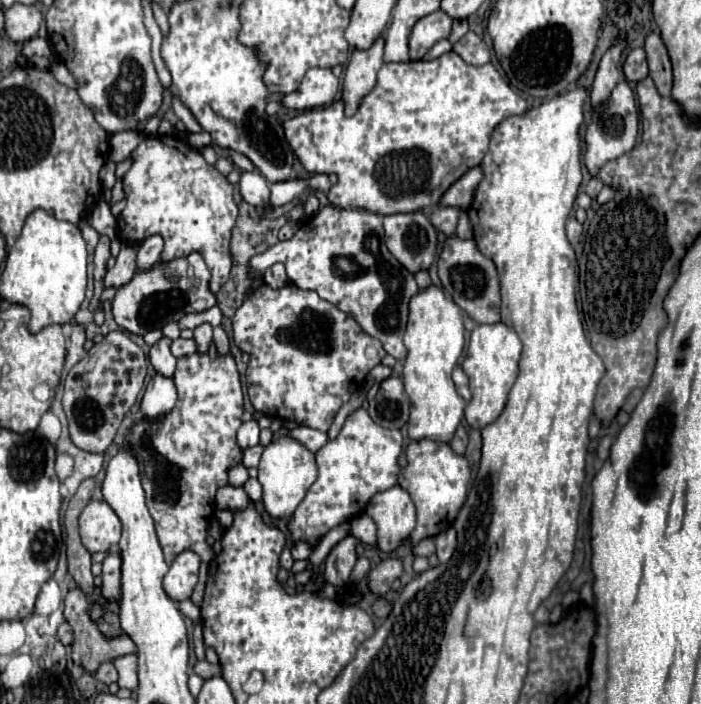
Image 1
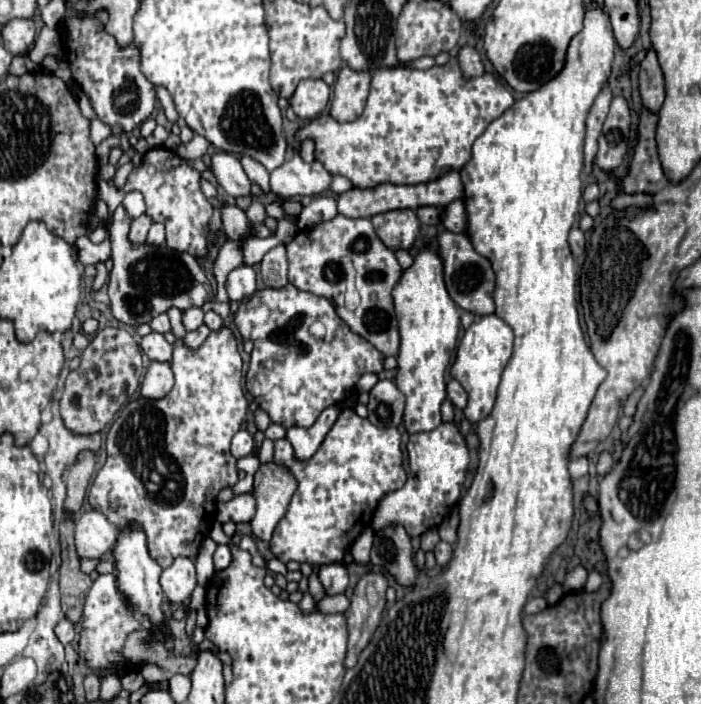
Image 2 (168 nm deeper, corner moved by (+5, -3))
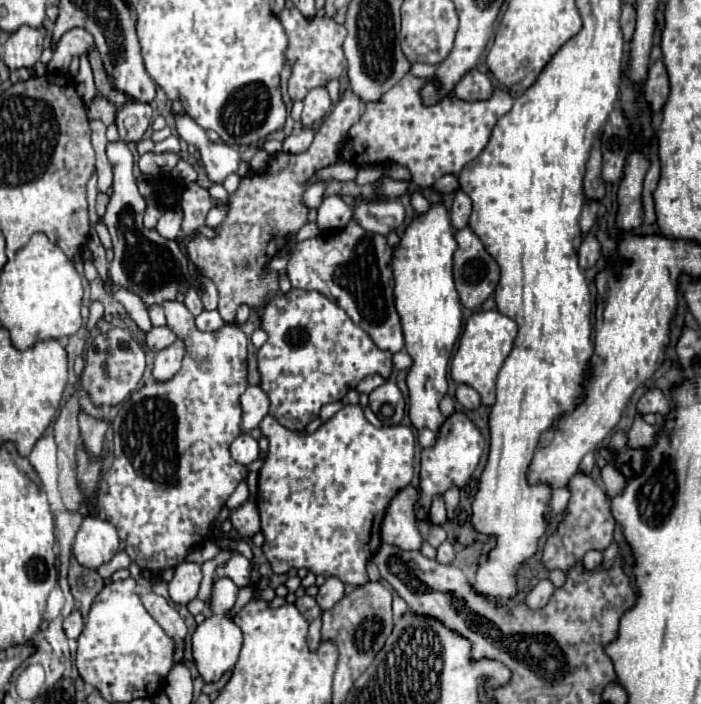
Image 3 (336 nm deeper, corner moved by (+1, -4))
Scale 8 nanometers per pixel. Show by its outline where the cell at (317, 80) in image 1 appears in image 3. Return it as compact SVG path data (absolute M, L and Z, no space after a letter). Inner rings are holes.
M316 87L304 99L304 111L300 121L304 127L310 127L320 119L324 119L330 113L330 109L332 109L332 101L328 97L328 91L324 87Z

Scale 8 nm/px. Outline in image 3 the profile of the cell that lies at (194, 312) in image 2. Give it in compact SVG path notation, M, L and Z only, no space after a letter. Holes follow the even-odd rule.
M190 287L190 289L184 293L184 305L192 311L192 315L194 315L194 317L196 317L198 313L202 313L202 311L204 311L204 307L202 307L202 301L200 301L200 295L198 295L196 287Z

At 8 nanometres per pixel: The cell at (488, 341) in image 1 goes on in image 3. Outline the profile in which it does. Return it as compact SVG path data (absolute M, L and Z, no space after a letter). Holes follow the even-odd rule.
M498 309L472 313L464 325L464 333L460 337L456 355L452 357L450 377L454 381L460 381L460 383L474 387L480 393L484 405L494 405L494 401L496 401L496 377L498 377L500 367L504 365L504 359L512 351L512 343L516 339L516 333L518 333L516 321L510 319L508 315L502 315Z

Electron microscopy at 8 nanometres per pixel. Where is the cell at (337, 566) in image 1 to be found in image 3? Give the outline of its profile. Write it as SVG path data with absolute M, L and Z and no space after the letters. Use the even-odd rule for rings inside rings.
M328 577L326 583L318 589L318 595L316 595L316 601L320 605L322 611L328 611L332 609L340 599L344 597L344 583L336 577Z

